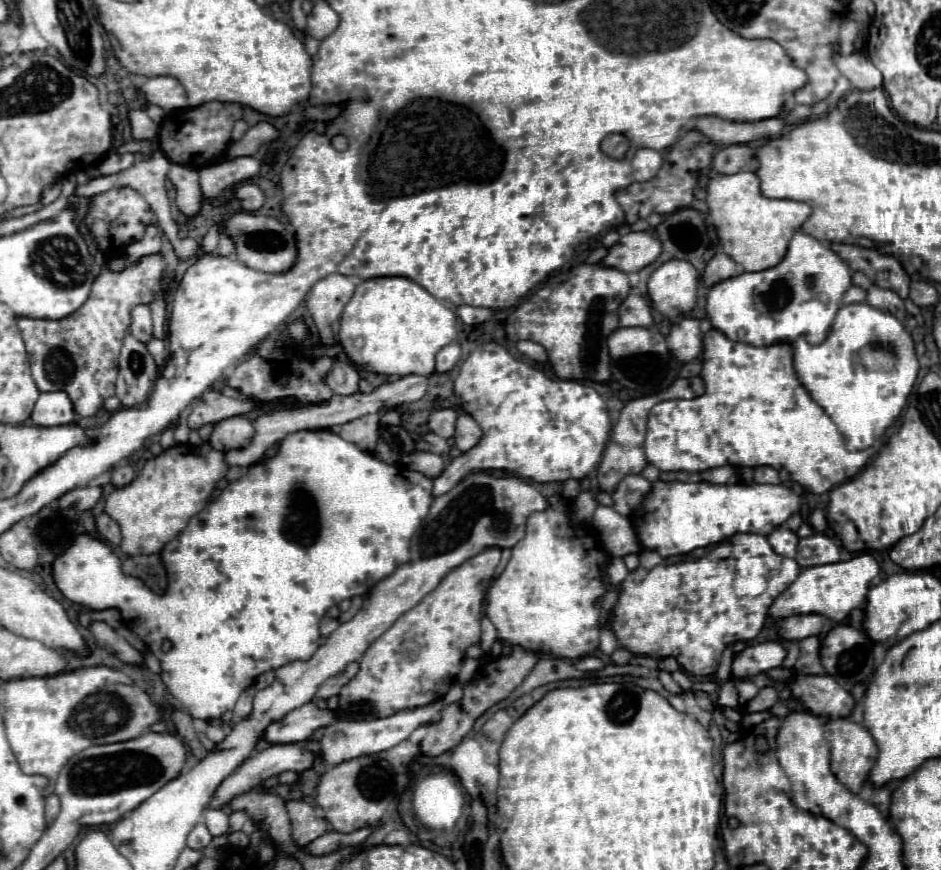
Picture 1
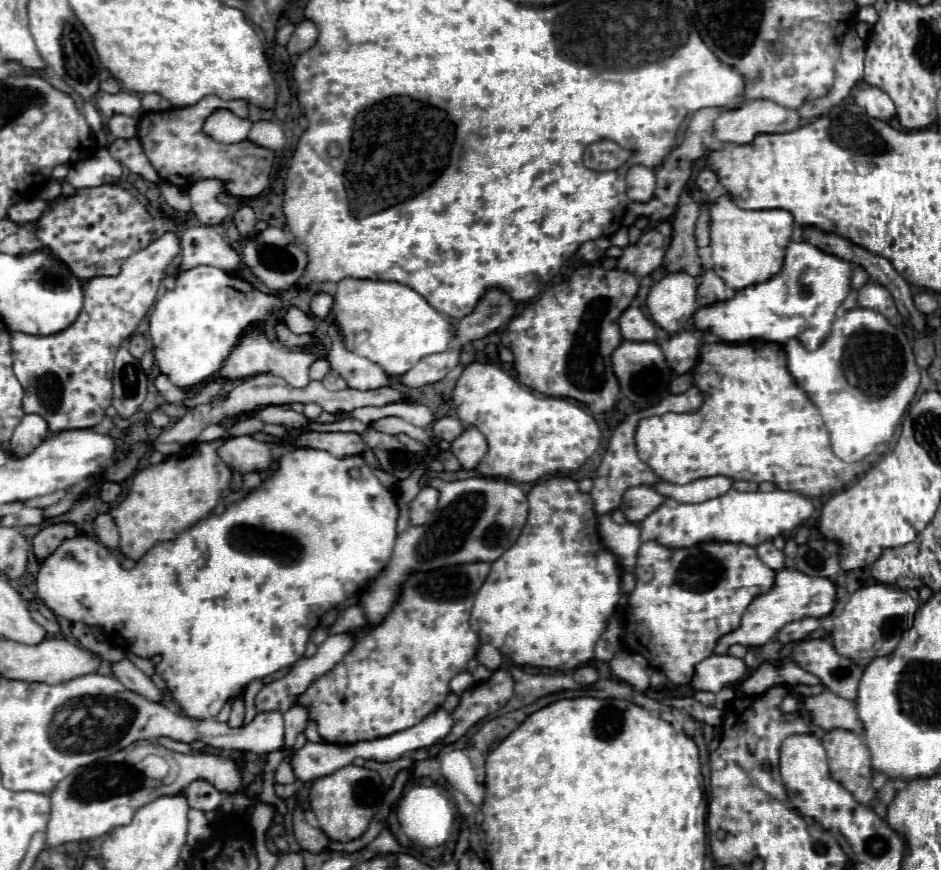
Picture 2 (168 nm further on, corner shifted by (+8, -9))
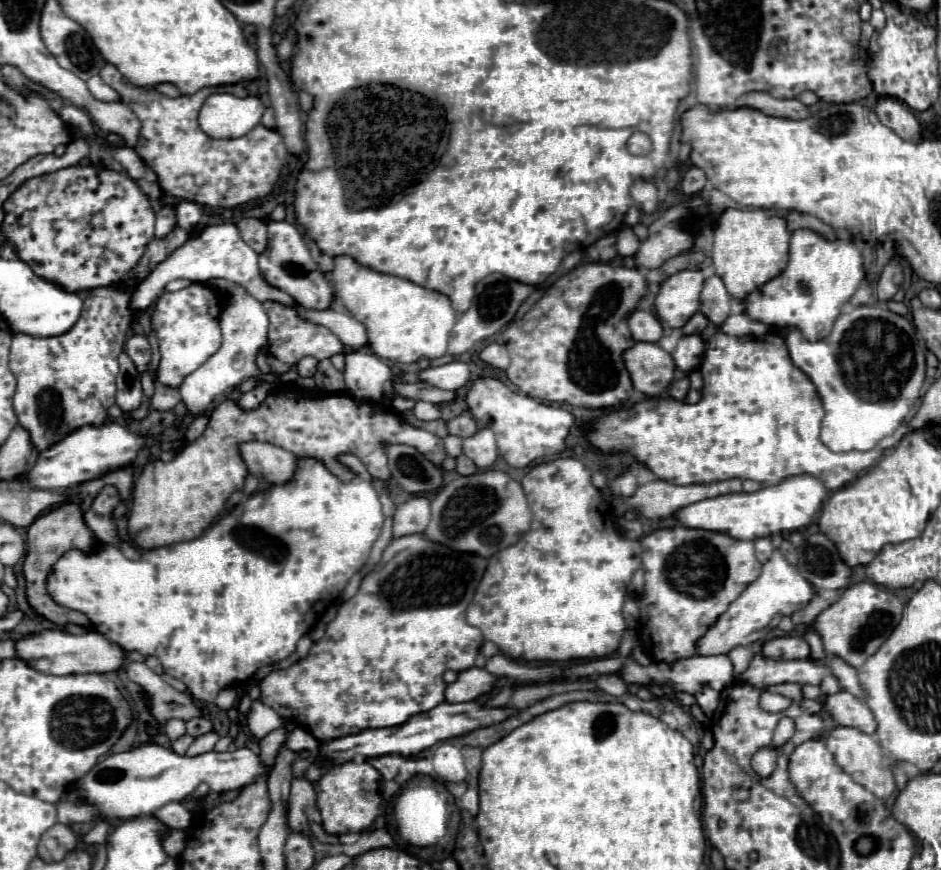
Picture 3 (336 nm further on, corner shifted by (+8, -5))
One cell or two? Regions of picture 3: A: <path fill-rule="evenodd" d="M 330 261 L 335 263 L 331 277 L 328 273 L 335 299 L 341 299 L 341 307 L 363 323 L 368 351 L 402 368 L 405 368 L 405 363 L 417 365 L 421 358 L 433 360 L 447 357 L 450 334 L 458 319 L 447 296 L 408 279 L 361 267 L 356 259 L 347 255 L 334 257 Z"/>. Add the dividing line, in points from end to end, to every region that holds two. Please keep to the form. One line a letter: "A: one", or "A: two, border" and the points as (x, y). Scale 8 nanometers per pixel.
A: one

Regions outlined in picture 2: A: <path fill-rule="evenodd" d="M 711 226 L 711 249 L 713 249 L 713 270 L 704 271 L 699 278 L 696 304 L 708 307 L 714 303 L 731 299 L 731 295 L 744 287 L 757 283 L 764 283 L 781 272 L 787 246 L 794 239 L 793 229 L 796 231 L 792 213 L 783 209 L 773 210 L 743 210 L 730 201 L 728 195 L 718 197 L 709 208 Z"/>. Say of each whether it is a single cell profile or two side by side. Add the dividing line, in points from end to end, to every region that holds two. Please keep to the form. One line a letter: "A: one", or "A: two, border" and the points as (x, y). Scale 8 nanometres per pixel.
A: two, border (712, 271), (724, 282), (735, 292)

